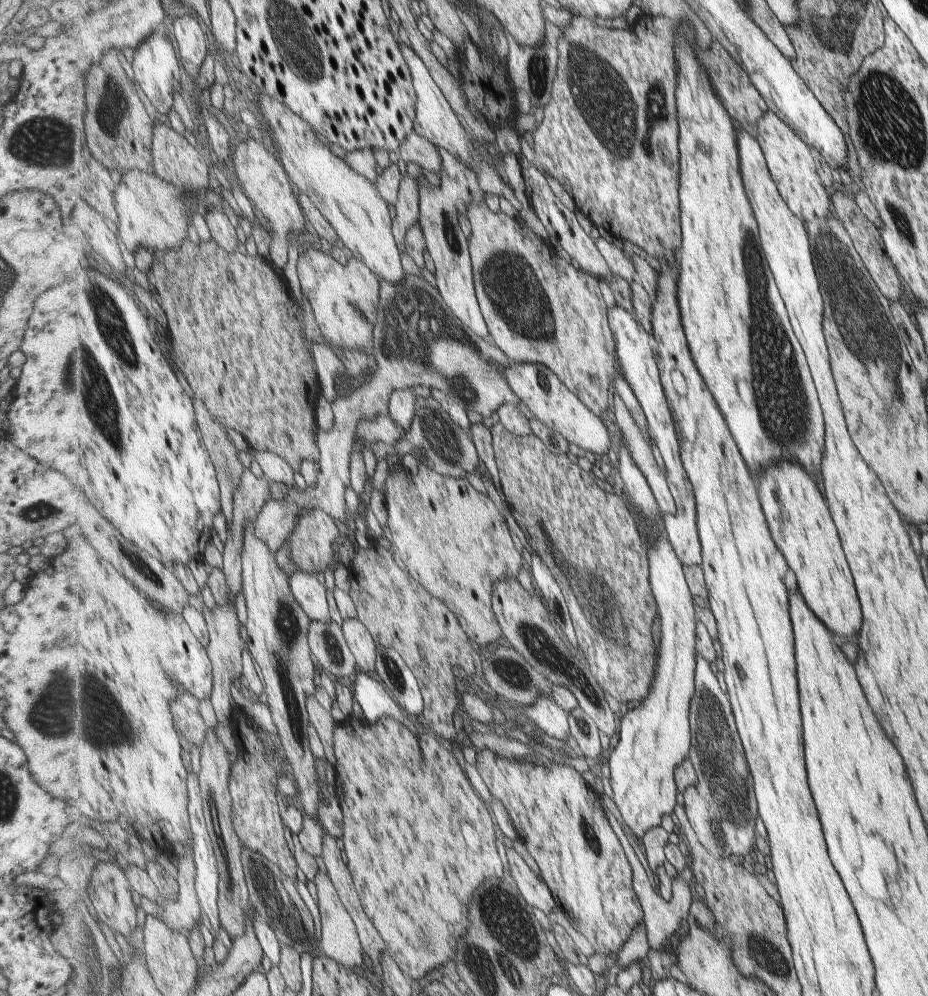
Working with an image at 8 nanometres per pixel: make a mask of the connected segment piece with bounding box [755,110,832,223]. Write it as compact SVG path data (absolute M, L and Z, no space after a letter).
M769 110L762 114L756 125L755 140L763 153L770 177L787 208L799 220L805 220L806 223L813 222L814 218L825 219L831 215L831 202L815 171L815 159L811 157L812 150Z

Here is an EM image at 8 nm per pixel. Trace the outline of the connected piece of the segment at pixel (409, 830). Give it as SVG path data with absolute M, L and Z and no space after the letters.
M347 718L347 720L351 724L339 724L334 735L334 751L337 754L335 784L341 796L339 798L341 810L345 812L347 818L341 836L345 857L347 857L347 868L350 868L355 890L358 890L367 914L385 939L387 950L408 977L419 978L419 972L425 974L433 972L433 968L441 968L441 964L449 964L449 960L457 956L457 944L469 930L469 906L473 902L475 890L481 888L485 880L503 878L505 872L510 872L509 855L501 856L501 828L497 828L497 818L493 816L493 808L489 808L489 800L485 800L485 796L481 796L481 792L477 792L477 788L473 788L473 784L469 782L469 772L465 772L465 767L461 768L461 764L457 762L457 752L455 754L449 752L441 744L440 738L437 740L425 734L425 731L421 736L411 734L407 726L403 726L395 719L384 719L377 725L361 723L357 718Z

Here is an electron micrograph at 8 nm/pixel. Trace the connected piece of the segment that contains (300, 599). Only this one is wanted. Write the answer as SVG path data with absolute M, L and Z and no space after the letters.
M290 571L290 587L297 602L312 621L331 622L331 612L327 604L327 590L315 575L303 571Z

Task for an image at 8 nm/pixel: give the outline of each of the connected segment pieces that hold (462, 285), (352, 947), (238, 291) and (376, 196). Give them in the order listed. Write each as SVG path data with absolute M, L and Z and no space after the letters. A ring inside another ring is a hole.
M439 149L442 156L442 169L439 172L440 185L433 186L427 178L419 177L420 226L424 232L428 252L434 263L435 287L441 291L445 302L455 313L460 325L468 326L481 339L491 340L491 333L486 323L476 291L472 256L469 256L467 241L459 224L459 214L467 214L469 204L485 202L486 192L480 185L478 174L473 167L455 158L448 150Z
M320 868L315 876L315 885L318 895L318 906L321 906L321 951L325 950L325 953L329 956L329 959L337 960L339 964L344 964L350 969L355 966L361 966L365 960L363 960L364 948L357 930L355 921L350 915L349 910L343 904L339 891L335 886L335 883L331 880L327 870Z
M211 238L211 240L209 242L200 242L199 245L197 246L197 244L193 244L193 242L191 241L186 241L179 249L176 249L175 251L169 251L168 253L165 254L161 254L159 255L159 260L155 260L153 261L153 266L151 266L151 270L150 270L150 275L148 277L149 283L150 283L150 290L151 293L153 294L154 300L155 302L160 306L160 308L163 310L163 313L165 314L166 320L167 320L167 328L168 331L170 333L170 337L171 337L171 348L172 348L172 356L173 358L175 358L175 362L177 362L177 364L179 364L179 366L176 366L177 370L183 370L183 356L185 356L185 379L187 379L187 382L189 382L189 384L191 384L191 388L193 388L193 392L195 392L195 397L199 396L199 398L201 398L201 401L204 403L204 406L207 406L207 408L209 408L209 412L211 412L211 414L213 414L213 416L217 416L217 420L219 420L219 422L221 422L221 424L223 424L223 426L225 426L225 428L227 428L227 430L229 430L229 428L235 430L236 432L238 432L239 434L241 434L244 439L246 439L246 442L249 446L249 448L255 449L256 451L260 451L260 452L273 452L273 454L275 454L276 456L281 456L281 458L283 458L283 460L287 460L287 464L289 464L289 466L291 466L291 468L293 468L293 470L295 470L296 473L300 473L300 461L303 459L307 459L310 462L313 462L314 464L318 464L319 462L319 458L320 458L320 452L319 452L319 448L317 447L316 443L313 441L313 429L315 428L315 414L316 414L316 408L318 407L318 399L320 396L320 388L319 388L319 384L318 381L319 378L317 377L317 372L315 371L315 363L313 363L313 359L311 359L311 354L309 354L309 352L307 352L307 340L309 341L310 345L313 342L317 342L320 344L327 344L327 346L331 346L331 350L333 350L333 352L339 357L339 359L341 360L341 362L343 362L343 365L345 366L345 369L347 371L347 375L343 375L343 376L347 376L348 378L358 378L359 376L363 376L363 374L365 374L365 372L369 372L370 371L374 371L377 370L377 360L375 360L375 356L372 355L372 353L365 353L364 351L352 351L349 349L340 349L339 347L335 347L334 345L329 345L324 337L324 332L321 330L320 324L316 321L315 315L313 314L312 311L312 306L308 303L308 299L306 298L305 295L303 295L303 300L305 302L303 302L303 310L301 310L301 308L299 308L299 304L297 304L297 302L295 302L295 300L293 300L293 294L291 294L291 290L289 290L289 286L287 286L287 284L285 284L285 280L283 280L284 276L279 276L275 273L275 270L273 270L273 268L271 268L271 262L270 264L267 264L267 262L265 262L265 260L263 260L263 258L259 258L258 256L255 257L250 257L248 255L246 255L244 253L244 251L242 250L239 253L230 253L227 252L227 250L225 250L215 239ZM283 368L287 368L287 372L285 372L285 374L291 374L291 376L293 376L293 382L273 382L273 380L275 380L275 378L273 378L273 376L277 376L277 374L283 374Z
M261 91L261 110L265 114L265 118L269 120L269 125L273 124L273 128L281 128L283 130L283 140L289 141L284 144L285 152L285 166L287 170L291 170L291 180L297 182L297 186L305 192L312 201L321 209L321 212L326 216L327 220L334 226L340 240L344 246L347 247L353 254L361 260L382 279L390 283L402 282L405 278L405 270L401 264L401 254L399 254L399 247L394 235L393 218L389 212L389 206L385 197L380 193L377 185L365 178L361 173L358 173L346 160L343 160L329 148L323 144L323 140L317 136L317 132L313 130L313 126L309 122L305 122L301 116L297 116L289 106L281 104L279 100L273 100L267 93Z

